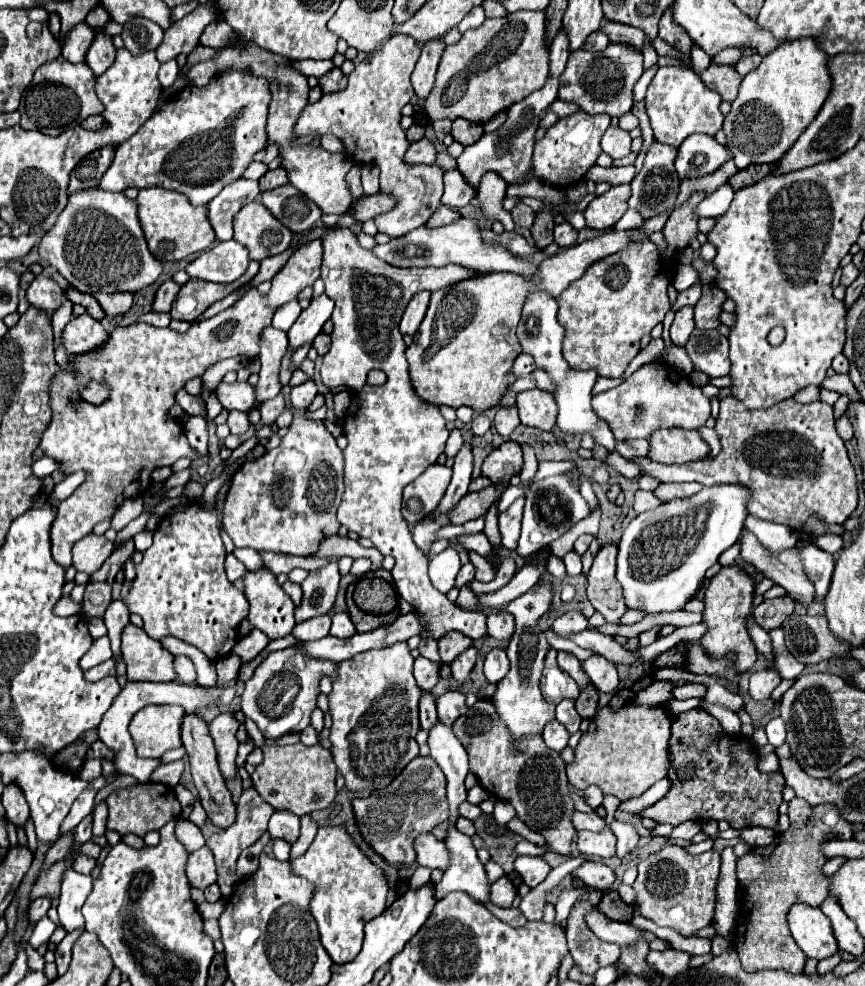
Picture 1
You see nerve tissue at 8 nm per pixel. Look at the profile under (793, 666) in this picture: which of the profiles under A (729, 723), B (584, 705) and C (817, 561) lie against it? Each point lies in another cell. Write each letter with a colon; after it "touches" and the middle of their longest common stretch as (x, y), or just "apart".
A: apart
B: apart
C: apart

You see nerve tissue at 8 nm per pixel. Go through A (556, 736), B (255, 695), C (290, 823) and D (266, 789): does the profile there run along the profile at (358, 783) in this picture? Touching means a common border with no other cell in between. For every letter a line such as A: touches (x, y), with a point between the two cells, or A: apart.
A: apart
B: touches (335, 670)
C: apart
D: touches (333, 761)

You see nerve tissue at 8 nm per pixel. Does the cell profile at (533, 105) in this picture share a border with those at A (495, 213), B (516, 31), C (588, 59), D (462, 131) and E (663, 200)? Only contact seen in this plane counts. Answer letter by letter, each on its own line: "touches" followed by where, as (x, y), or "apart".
A: touches (495, 174)
B: touches (543, 85)
C: touches (561, 73)
D: touches (475, 141)
E: apart

